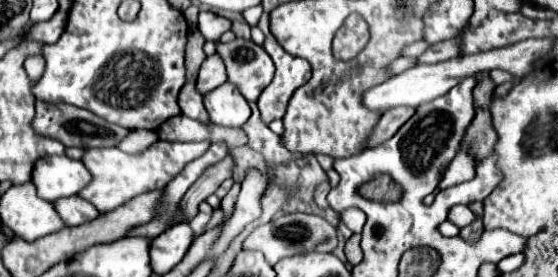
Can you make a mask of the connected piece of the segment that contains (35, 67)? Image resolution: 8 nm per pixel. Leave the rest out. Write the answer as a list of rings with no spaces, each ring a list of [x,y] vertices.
[[[32,55],[27,57],[24,68],[29,76],[31,83],[36,83],[42,77],[45,69],[45,60],[41,55]]]

